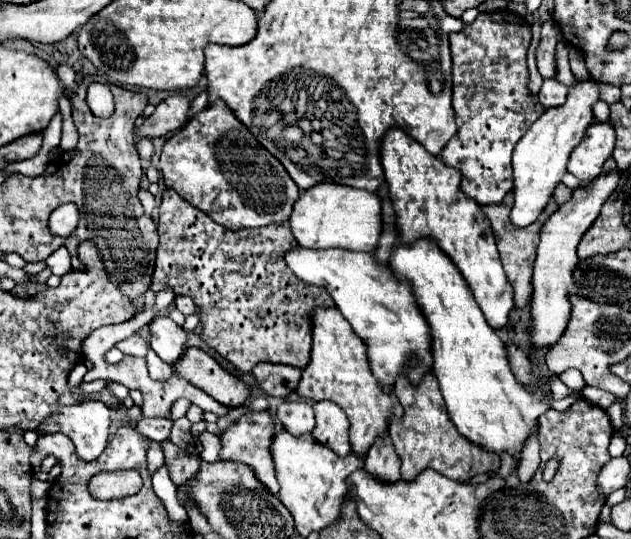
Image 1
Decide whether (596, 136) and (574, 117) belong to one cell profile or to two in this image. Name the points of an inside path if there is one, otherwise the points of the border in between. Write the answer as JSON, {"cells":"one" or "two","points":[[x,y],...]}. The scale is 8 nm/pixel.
{"cells":"two","points":[[566,171],[571,151],[581,143],[587,129],[595,120]]}

